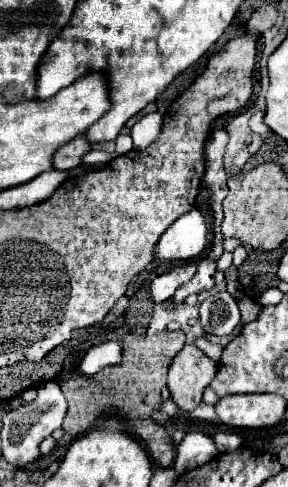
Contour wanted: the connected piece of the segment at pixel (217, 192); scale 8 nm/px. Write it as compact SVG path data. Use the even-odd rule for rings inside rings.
M223 168L207 170L201 184L211 190L211 196L209 196L209 204L211 204L211 210L213 210L213 242L211 244L221 246L223 244L223 236L221 236L221 220L223 220L221 202L227 196L227 174L225 174Z

